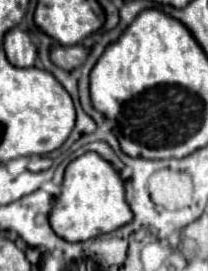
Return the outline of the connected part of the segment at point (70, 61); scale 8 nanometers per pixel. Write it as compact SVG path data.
M54 45L50 51L50 61L54 65L58 65L60 69L72 71L76 69L84 59L86 59L86 49L82 45L72 45L72 47L64 47L64 45Z

